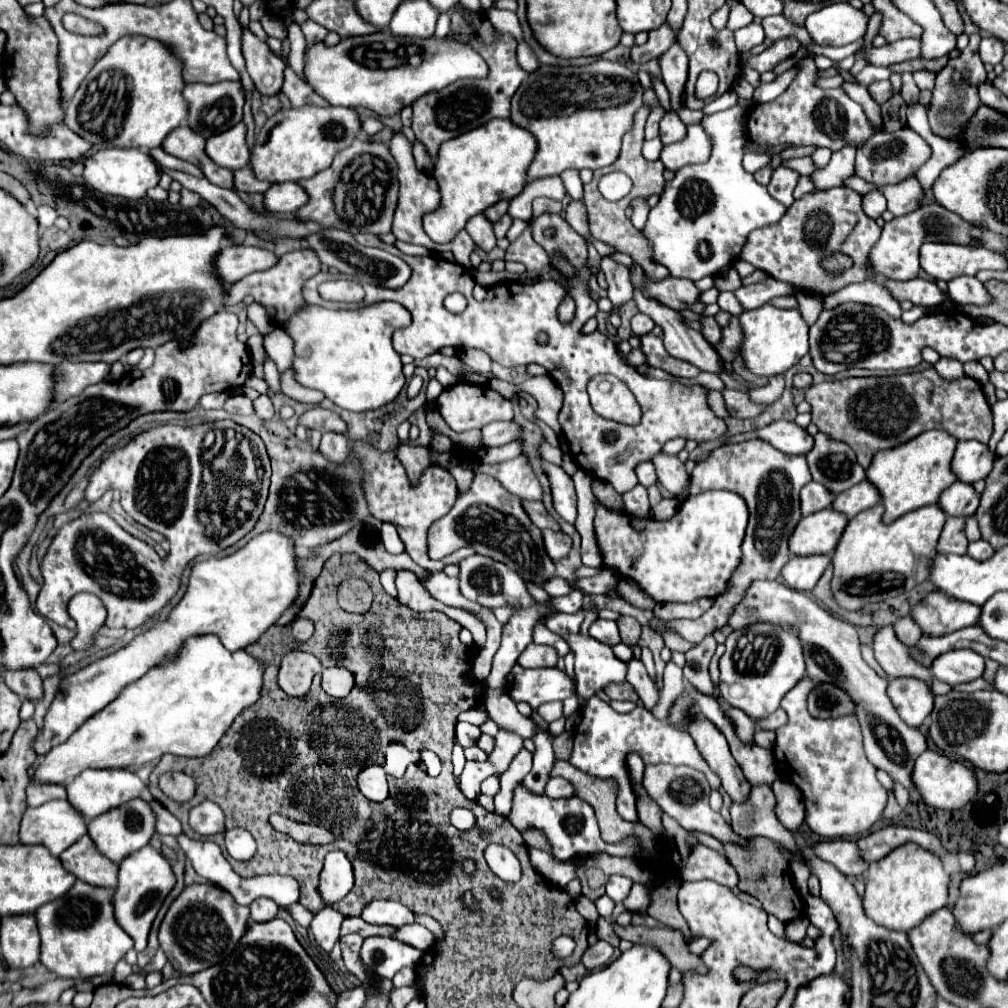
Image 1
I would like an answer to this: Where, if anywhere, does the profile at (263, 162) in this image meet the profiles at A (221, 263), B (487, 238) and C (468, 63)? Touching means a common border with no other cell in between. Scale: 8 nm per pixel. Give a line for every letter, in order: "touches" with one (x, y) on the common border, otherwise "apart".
A: apart
B: apart
C: touches (341, 106)

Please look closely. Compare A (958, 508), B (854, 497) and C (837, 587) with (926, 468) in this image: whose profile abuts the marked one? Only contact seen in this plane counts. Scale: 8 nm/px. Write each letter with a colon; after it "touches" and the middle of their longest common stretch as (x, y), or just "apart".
A: touches (944, 490)
B: touches (875, 487)
C: touches (903, 514)

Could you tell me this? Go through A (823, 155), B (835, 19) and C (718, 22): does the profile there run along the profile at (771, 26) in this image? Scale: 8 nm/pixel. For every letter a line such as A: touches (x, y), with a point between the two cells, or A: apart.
A: apart
B: touches (809, 34)
C: apart

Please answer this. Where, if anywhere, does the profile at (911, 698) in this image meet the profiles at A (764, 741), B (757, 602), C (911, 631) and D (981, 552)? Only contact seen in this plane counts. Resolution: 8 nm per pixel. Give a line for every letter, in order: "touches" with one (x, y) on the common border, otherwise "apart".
A: apart
B: touches (896, 709)
C: apart
D: apart

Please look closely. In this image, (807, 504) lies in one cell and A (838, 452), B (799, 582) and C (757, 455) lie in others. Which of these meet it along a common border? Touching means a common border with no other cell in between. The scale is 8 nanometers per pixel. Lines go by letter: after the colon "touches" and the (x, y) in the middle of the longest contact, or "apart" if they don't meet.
A: touches (824, 487)
B: apart
C: touches (799, 496)

